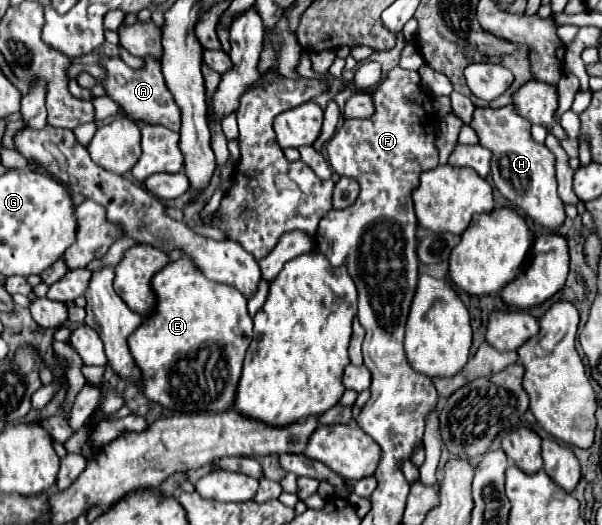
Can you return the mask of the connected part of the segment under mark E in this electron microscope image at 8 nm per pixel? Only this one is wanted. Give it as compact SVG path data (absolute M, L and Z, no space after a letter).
M186 258L170 262L156 272L152 278L152 290L156 296L154 312L144 318L128 338L130 354L142 376L142 394L180 414L226 412L226 408L230 408L230 400L234 400L234 384L238 384L244 352L252 336L252 318L248 314L246 298L231 286L202 276L202 272L198 272L198 268L194 268Z

